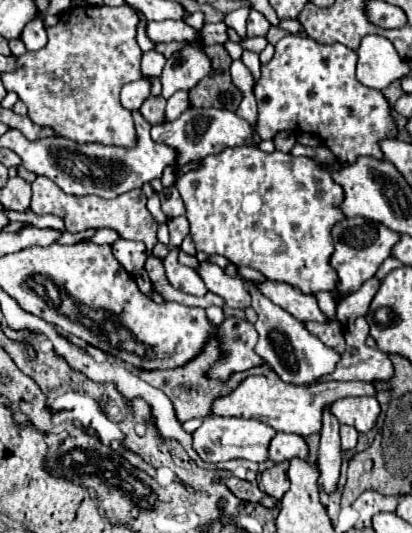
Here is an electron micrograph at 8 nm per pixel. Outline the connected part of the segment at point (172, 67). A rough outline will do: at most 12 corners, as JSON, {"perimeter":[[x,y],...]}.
{"perimeter":[[187,43],[163,69],[163,97],[213,71],[203,45]]}

